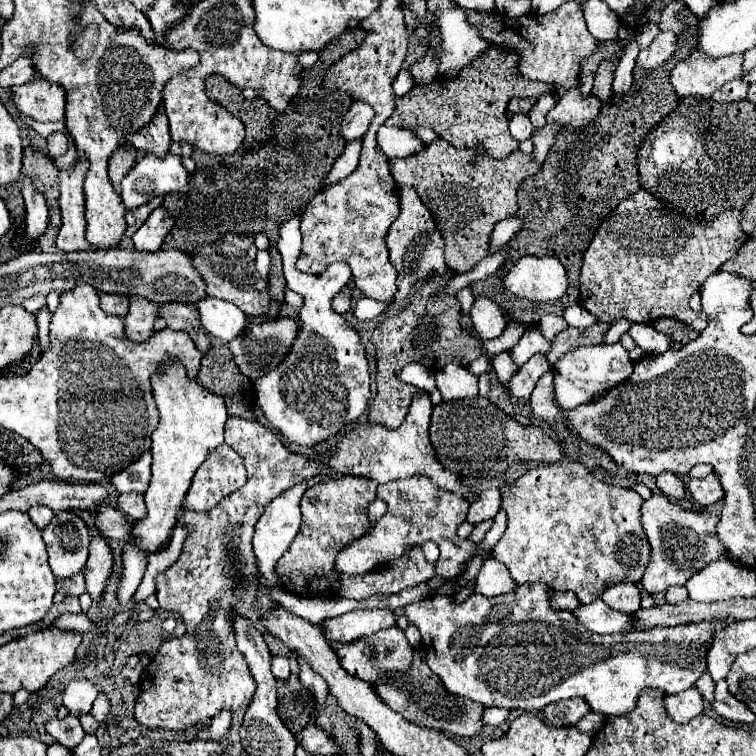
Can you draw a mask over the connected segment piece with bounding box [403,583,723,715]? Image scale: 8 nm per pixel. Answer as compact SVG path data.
M517 583L511 595L491 599L473 595L475 601L469 597L461 605L447 601L445 595L431 595L423 601L409 603L403 613L421 631L427 651L427 665L443 681L449 693L477 701L483 707L503 707L509 711L521 709L533 713L561 699L583 697L595 713L625 715L637 705L637 689L641 693L645 687L657 687L667 695L689 689L707 669L705 655L713 631L717 625L723 627L723 621L703 621L679 627L651 627L645 631L599 635L585 631L573 613L553 609L549 605L549 597L551 589L545 583Z

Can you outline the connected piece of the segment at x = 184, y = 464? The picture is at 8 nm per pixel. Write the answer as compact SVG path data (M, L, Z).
M169 355L165 363L159 365L157 373L151 377L153 381L153 397L159 409L159 425L153 433L153 477L145 491L145 505L147 515L135 521L129 539L123 545L123 569L121 581L117 585L117 603L127 605L135 595L145 569L147 569L147 555L159 553L167 547L169 539L173 537L173 529L179 521L179 513L183 511L185 495L191 487L191 479L199 465L207 459L207 455L223 443L223 427L227 421L227 409L223 397L207 391L195 379L187 375L187 369Z

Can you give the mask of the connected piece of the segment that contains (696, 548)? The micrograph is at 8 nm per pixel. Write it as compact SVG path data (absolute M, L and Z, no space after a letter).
M653 495L651 499L643 501L643 529L645 535L651 543L651 559L647 563L647 571L643 575L643 587L647 589L647 593L659 593L659 591L667 591L671 585L685 585L687 579L691 575L695 575L695 571L703 569L707 563L713 563L717 559L727 557L725 555L725 547L717 537L717 523L719 523L719 515L711 515L711 513L695 513L695 511L685 511L679 505L673 505L667 501L667 497L663 495Z

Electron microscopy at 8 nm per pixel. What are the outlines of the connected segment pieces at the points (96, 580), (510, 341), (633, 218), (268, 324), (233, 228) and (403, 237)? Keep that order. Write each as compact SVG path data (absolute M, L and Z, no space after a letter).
M97 535L89 543L89 559L83 567L85 585L87 585L87 591L91 593L93 601L101 601L101 595L103 595L103 589L111 575L111 569L113 569L113 555L107 545L107 539Z
M514 324L507 326L500 337L493 340L482 340L482 342L485 343L483 345L487 353L493 356L503 351L510 350L518 343L523 334L524 329L520 327L520 325Z
M645 189L635 191L607 215L583 255L581 307L603 323L625 317L633 323L651 325L661 317L671 317L701 333L707 327L707 315L691 311L689 297L747 241L739 229L739 217L741 211L727 211L715 223L685 219Z
M283 317L283 319L265 321L265 323L247 327L247 331L239 339L231 339L231 343L227 343L227 347L233 353L233 359L239 367L239 371L243 371L243 375L247 375L251 381L255 381L255 379L263 377L267 371L273 371L285 359L287 351L291 351L291 343L295 341L297 333L299 333L299 321Z
M347 29L339 37L331 39L319 61L301 73L301 89L291 99L285 111L275 111L263 101L247 101L239 87L227 83L221 75L207 77L205 93L209 99L225 105L227 111L241 117L247 125L247 137L239 151L231 155L207 155L205 151L193 151L197 165L189 177L187 193L171 193L165 197L163 207L177 219L175 229L167 235L163 249L193 251L199 243L213 243L225 233L257 235L265 231L271 247L277 245L279 227L299 213L299 207L319 193L323 177L329 173L335 159L343 153L341 143L341 119L353 103L345 91L321 89L321 75L333 61L339 61L345 53L357 49L365 39L365 31Z
M401 187L399 197L401 197L401 213L389 227L389 235L387 235L389 259L391 259L393 267L399 271L399 277L397 277L399 291L395 295L395 301L403 301L409 295L409 291L415 287L415 283L427 279L433 273L447 271L447 265L443 259L443 237L441 237L429 209L419 199L415 187Z

